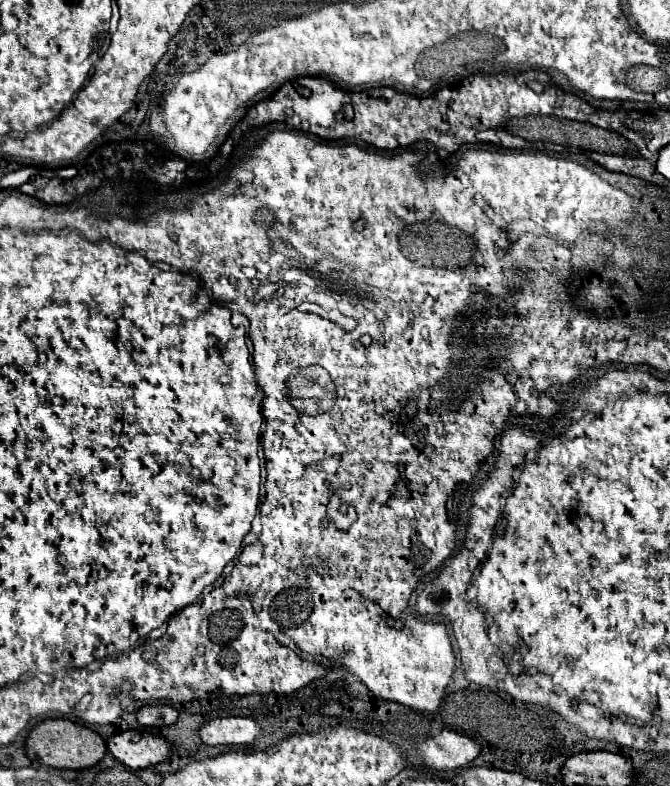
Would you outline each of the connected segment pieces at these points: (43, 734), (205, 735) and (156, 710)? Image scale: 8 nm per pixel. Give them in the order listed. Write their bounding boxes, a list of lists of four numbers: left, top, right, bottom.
[[26,720,108,770],[200,718,262,744],[136,704,178,726]]

